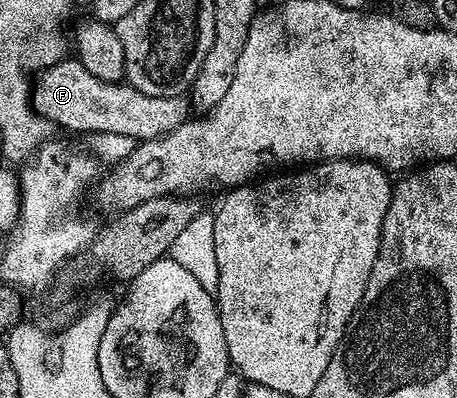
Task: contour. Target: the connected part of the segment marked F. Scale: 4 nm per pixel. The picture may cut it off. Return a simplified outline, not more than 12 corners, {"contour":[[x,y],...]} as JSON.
{"contour":[[75,58],[30,96],[68,132],[158,140],[185,123],[183,95],[94,78]]}

